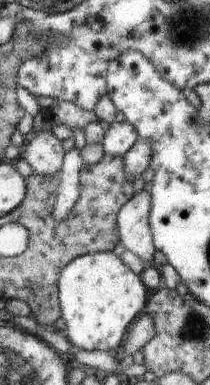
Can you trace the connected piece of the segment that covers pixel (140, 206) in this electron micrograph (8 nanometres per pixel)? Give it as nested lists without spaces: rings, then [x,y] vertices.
[[[140,191],[124,203],[116,215],[120,243],[143,262],[153,261],[156,249],[150,231],[150,193]]]

